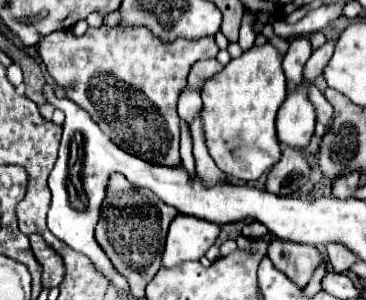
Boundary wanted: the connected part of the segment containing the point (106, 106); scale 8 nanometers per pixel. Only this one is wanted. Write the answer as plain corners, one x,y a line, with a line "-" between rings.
100,26
88,28
80,38
72,32
52,32
38,44
38,54
54,82
68,88
68,98
84,108
116,146
150,164
182,164
176,102
192,64
216,58
214,38
160,44
148,28

